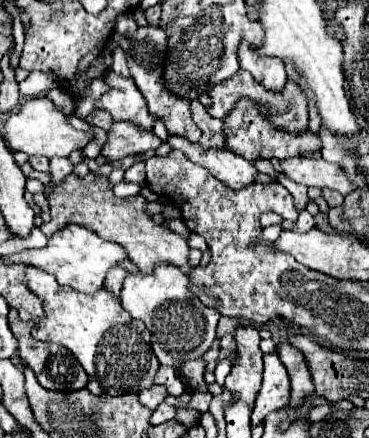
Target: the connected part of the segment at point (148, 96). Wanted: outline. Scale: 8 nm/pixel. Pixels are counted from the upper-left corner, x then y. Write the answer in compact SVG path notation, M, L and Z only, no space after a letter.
M154 25L138 27L136 35L130 39L130 45L132 45L132 49L126 53L128 65L130 65L130 71L132 71L132 77L134 77L134 83L136 83L138 91L144 95L144 99L148 103L150 115L154 115L154 117L158 117L158 119L164 121L164 125L168 129L168 135L184 137L184 139L190 139L190 143L198 143L202 131L192 121L190 103L186 99L176 99L162 85L162 67L160 67L160 61L164 61L164 51L166 51L166 33L164 33L164 29L154 27Z

